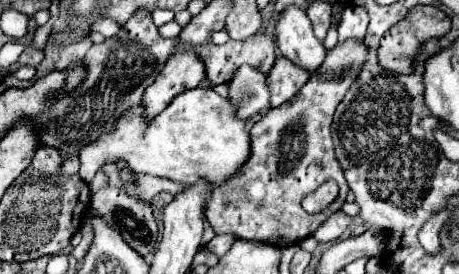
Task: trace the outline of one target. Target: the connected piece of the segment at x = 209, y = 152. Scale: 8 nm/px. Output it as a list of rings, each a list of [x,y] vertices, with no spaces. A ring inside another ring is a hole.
[[[198,86],[173,98],[171,104],[149,124],[145,124],[141,106],[127,110],[127,114],[115,124],[115,132],[103,134],[99,142],[81,150],[79,178],[91,182],[105,162],[117,162],[123,158],[137,174],[159,176],[185,186],[193,186],[199,180],[205,180],[211,186],[221,186],[239,172],[249,156],[251,138],[247,122],[237,118],[235,106],[229,100],[221,98],[211,88]]]

